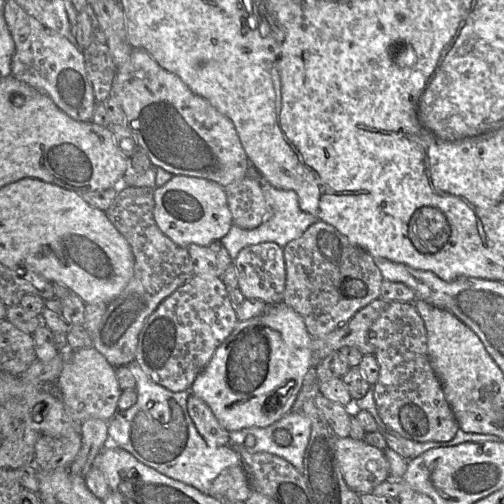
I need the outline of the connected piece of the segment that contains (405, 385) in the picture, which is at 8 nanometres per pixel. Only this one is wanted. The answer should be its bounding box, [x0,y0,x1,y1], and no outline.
[311,299,460,442]

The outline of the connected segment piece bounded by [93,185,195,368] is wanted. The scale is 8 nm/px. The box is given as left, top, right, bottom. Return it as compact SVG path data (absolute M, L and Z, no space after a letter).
M120 185L115 199L105 211L111 223L129 242L134 255L132 278L123 291L113 301L108 303L107 310L94 333L93 347L115 368L126 366L136 359L139 334L147 318L157 309L162 301L195 275L188 248L177 245L160 230L155 221L154 207L154 189Z

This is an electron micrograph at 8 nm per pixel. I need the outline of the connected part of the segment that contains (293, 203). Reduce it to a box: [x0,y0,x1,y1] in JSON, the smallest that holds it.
[220,162,319,260]

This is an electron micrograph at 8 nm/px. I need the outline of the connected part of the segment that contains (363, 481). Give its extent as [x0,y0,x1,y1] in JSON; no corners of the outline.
[335,436,390,495]

